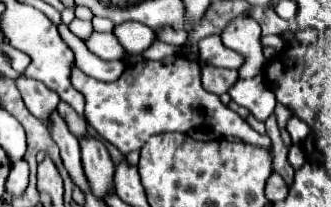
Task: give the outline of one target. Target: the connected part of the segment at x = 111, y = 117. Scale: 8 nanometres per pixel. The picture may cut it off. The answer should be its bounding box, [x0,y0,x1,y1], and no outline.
[71,57,271,155]

